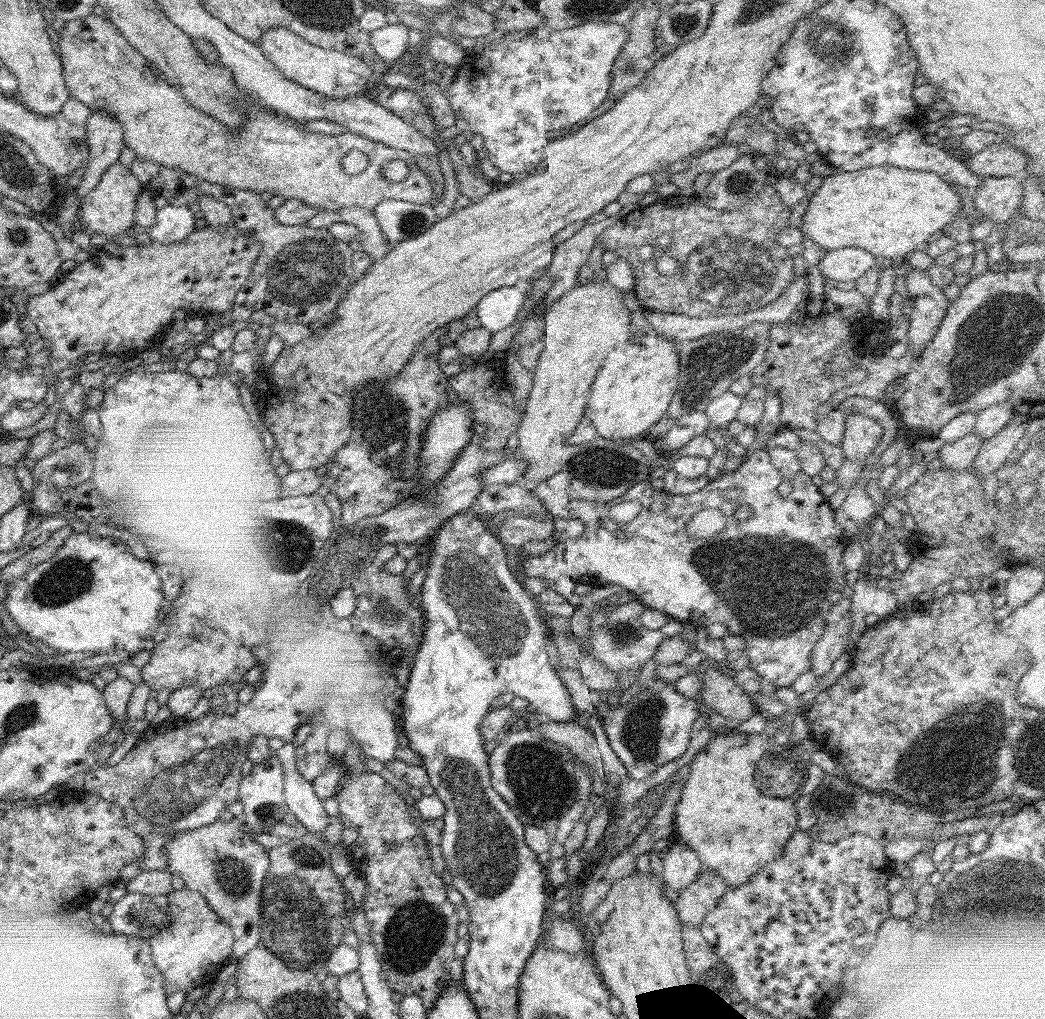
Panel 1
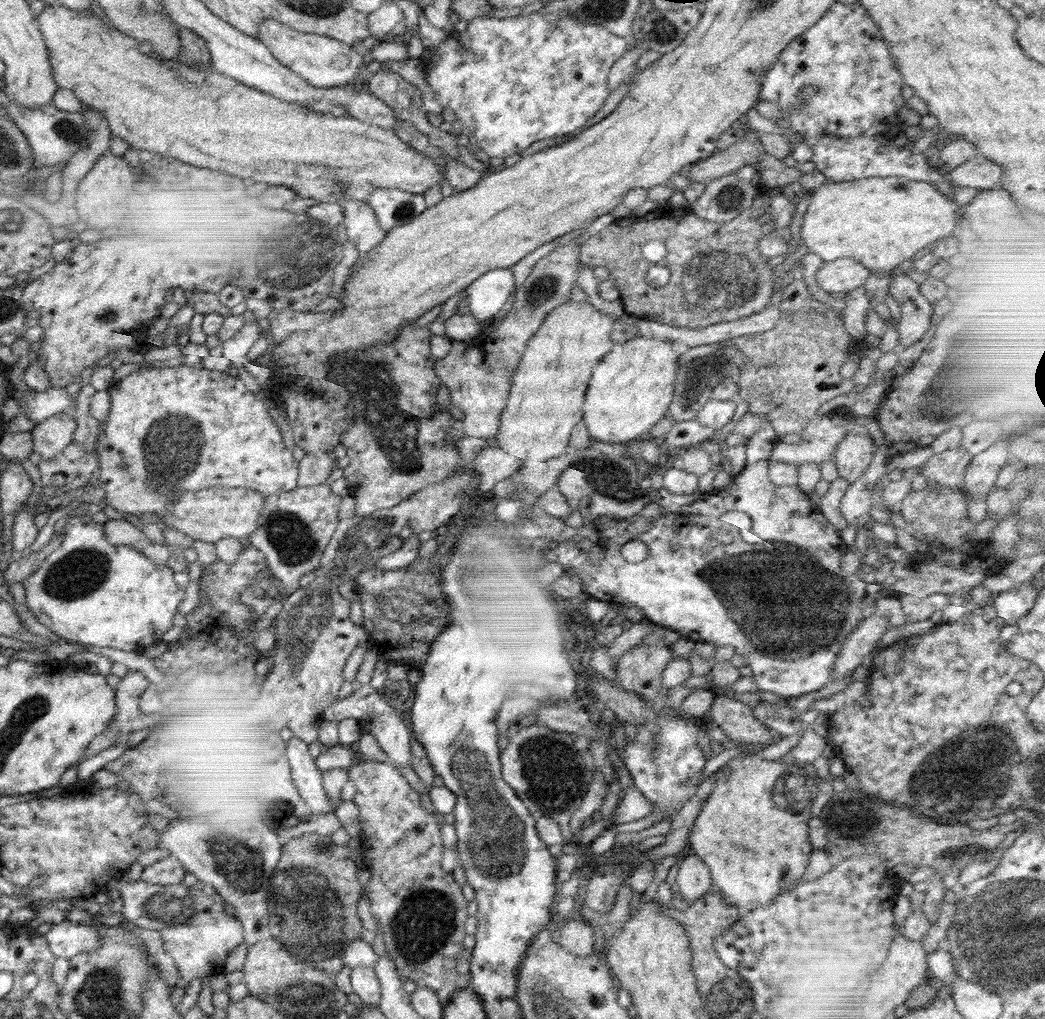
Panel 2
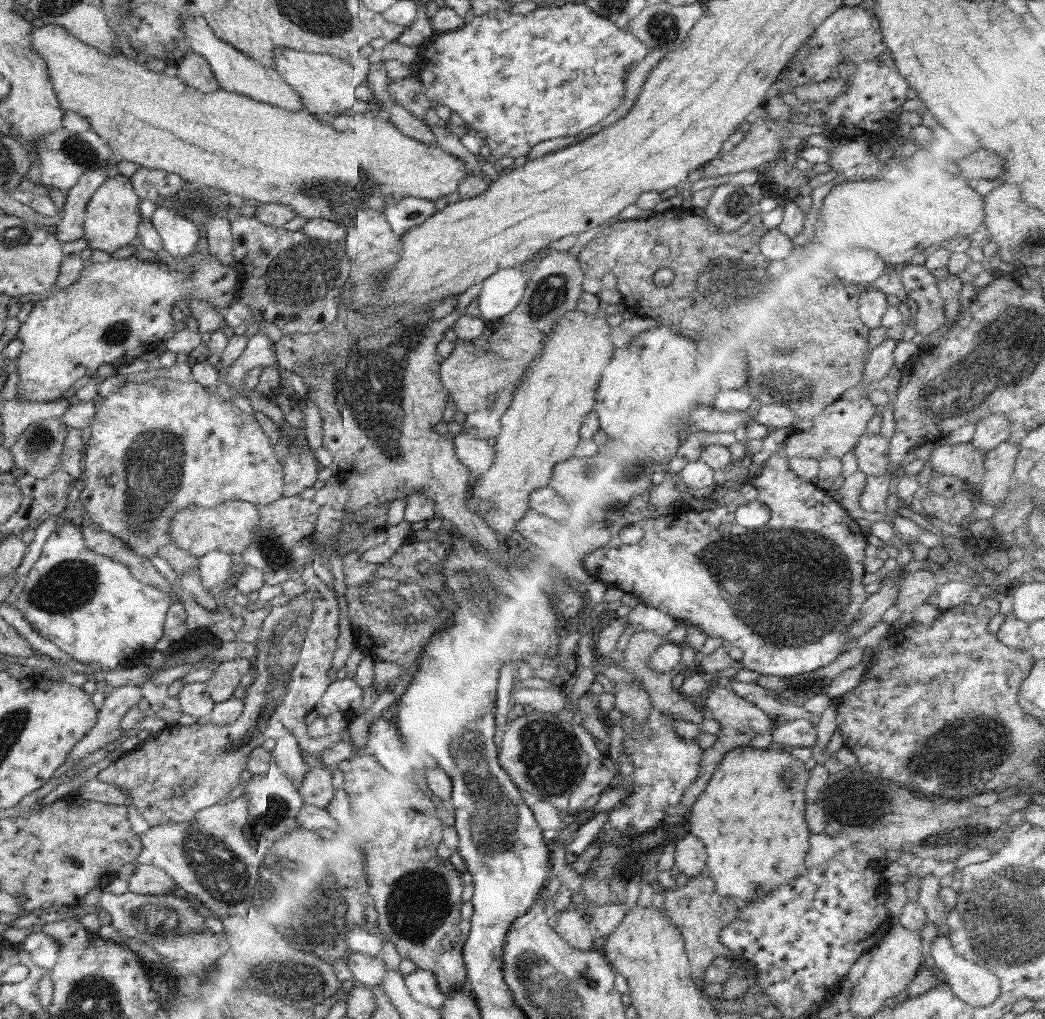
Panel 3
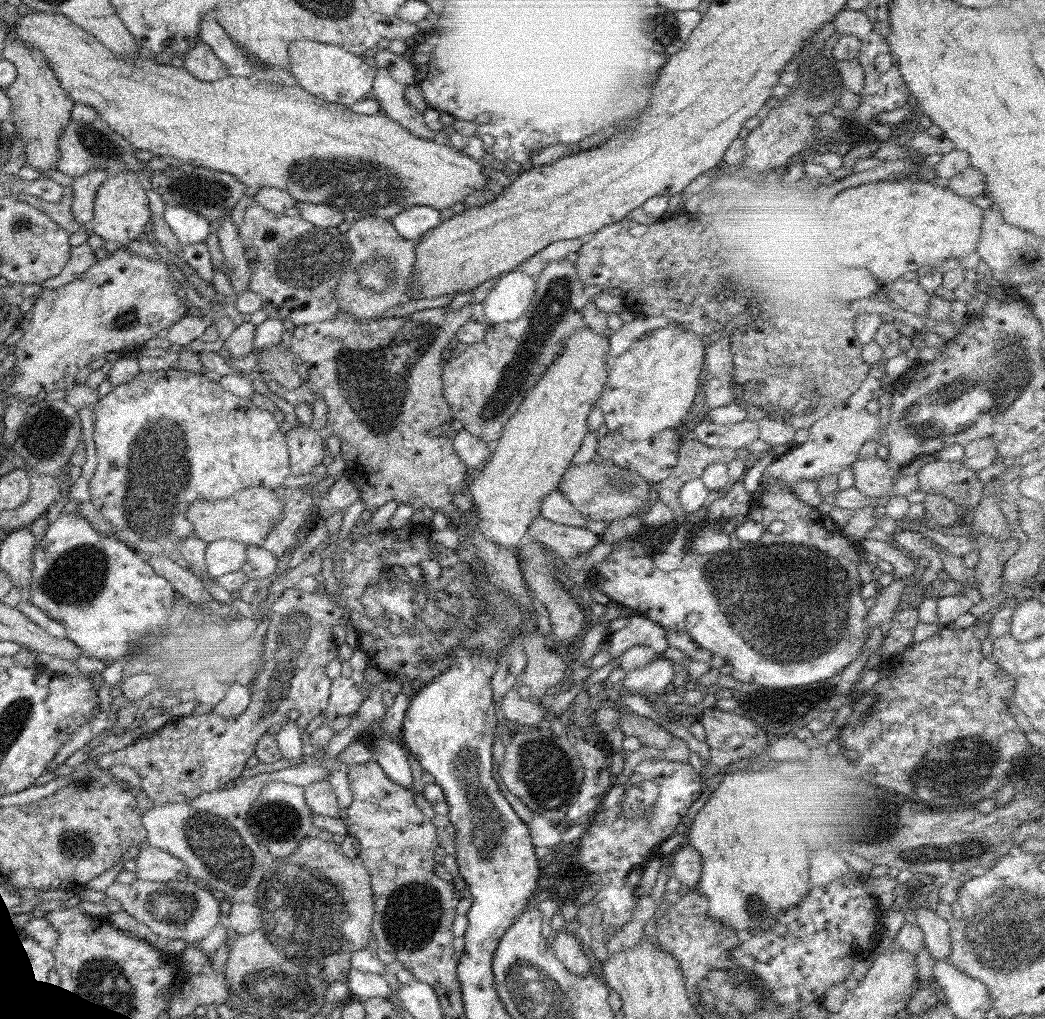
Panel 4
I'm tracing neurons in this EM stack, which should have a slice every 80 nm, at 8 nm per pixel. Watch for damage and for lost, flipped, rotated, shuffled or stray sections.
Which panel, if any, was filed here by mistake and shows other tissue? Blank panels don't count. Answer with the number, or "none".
none

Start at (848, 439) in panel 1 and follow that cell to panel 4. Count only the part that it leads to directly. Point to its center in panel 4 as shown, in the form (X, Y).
(873, 479)

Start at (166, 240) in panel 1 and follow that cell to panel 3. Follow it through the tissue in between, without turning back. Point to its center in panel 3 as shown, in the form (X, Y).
(180, 236)

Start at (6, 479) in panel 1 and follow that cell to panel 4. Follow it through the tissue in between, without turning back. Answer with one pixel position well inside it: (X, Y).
(13, 489)

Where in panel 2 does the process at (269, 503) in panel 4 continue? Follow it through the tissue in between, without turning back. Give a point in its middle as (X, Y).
(213, 514)

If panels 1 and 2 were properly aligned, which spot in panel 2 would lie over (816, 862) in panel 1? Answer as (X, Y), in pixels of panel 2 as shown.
(828, 878)

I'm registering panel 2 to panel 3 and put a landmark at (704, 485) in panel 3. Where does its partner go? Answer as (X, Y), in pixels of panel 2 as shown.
(687, 496)

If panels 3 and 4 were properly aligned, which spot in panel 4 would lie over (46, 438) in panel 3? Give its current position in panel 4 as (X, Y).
(52, 424)

